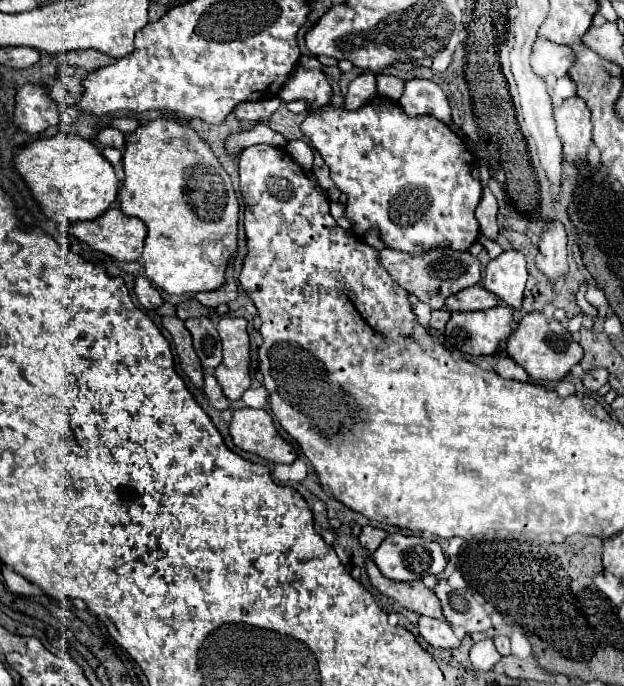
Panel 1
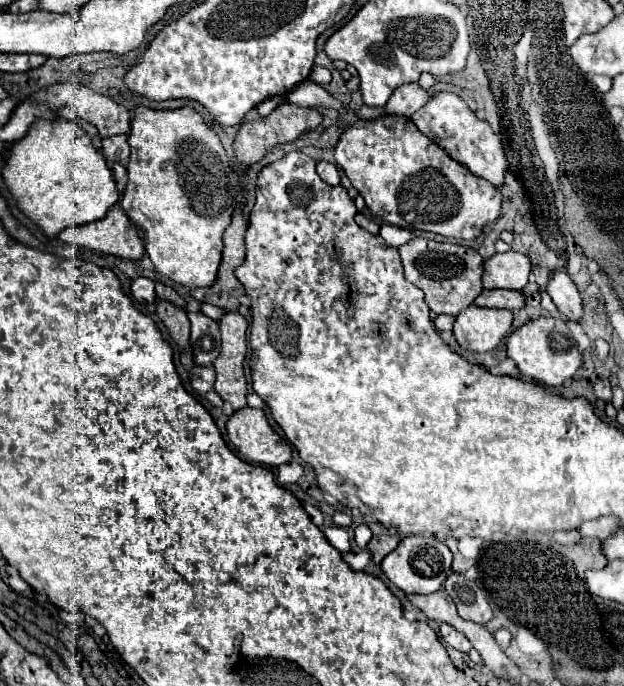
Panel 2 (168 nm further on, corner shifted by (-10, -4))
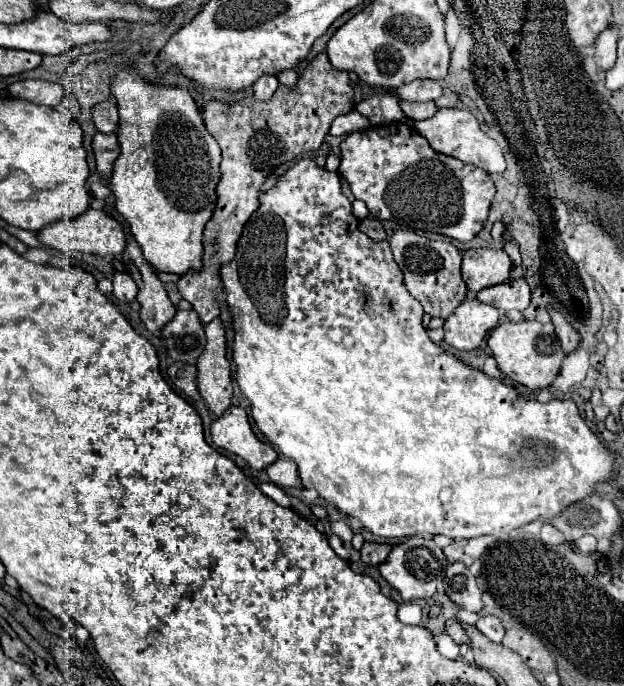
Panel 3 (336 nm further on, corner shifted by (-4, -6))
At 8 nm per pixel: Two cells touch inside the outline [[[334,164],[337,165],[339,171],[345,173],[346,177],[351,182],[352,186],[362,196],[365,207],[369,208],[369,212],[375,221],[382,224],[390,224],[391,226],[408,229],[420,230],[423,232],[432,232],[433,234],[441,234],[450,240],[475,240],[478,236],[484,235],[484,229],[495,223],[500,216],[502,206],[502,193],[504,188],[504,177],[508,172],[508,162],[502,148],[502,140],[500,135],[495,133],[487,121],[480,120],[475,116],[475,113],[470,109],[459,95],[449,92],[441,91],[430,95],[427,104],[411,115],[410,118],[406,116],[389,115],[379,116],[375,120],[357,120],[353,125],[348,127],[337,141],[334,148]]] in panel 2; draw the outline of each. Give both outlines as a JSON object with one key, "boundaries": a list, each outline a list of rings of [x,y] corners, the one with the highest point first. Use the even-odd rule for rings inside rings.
{"boundaries":[[[[441,91],[430,95],[427,104],[410,117],[422,134],[442,146],[451,158],[467,166],[471,173],[488,180],[498,189],[504,188],[504,177],[508,172],[508,162],[502,148],[500,135],[495,133],[487,121],[480,120],[459,95]]],[[[385,114],[375,120],[358,119],[341,133],[334,148],[334,157],[334,164],[345,173],[362,196],[373,219],[380,224],[441,234],[450,240],[472,241],[484,235],[484,229],[495,223],[500,216],[501,190],[488,180],[471,173],[467,166],[456,162],[442,146],[422,134],[406,116]]]]}

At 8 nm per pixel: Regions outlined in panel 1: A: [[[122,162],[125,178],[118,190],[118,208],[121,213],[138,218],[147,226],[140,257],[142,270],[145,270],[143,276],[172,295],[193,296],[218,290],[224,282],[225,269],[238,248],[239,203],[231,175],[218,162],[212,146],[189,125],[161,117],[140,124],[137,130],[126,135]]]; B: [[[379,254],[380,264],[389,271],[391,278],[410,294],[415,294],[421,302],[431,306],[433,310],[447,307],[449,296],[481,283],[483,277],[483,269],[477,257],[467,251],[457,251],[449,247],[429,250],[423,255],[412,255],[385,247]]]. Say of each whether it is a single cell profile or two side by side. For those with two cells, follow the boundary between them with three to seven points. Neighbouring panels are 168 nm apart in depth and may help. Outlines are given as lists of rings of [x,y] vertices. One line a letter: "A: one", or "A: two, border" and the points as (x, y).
A: one
B: one

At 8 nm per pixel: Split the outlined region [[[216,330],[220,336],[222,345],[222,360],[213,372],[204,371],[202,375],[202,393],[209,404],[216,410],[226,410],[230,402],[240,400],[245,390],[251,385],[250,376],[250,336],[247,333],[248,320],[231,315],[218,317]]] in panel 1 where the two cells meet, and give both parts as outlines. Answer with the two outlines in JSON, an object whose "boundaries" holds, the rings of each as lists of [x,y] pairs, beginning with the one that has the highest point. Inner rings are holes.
{"boundaries":[[[[225,315],[215,321],[222,345],[222,360],[213,373],[221,385],[222,394],[228,401],[235,402],[242,398],[252,382],[248,320],[242,316]]],[[[204,371],[202,375],[202,393],[209,404],[216,410],[226,410],[230,406],[230,401],[221,391],[221,385],[217,383],[217,379],[213,372]]]]}

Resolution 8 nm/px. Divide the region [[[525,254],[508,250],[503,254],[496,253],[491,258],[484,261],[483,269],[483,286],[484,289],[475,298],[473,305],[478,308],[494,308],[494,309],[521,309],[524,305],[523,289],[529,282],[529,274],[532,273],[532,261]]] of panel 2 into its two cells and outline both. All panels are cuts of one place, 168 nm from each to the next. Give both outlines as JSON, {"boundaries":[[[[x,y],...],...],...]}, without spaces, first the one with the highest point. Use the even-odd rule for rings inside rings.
{"boundaries":[[[[508,250],[503,254],[496,253],[484,261],[484,289],[513,290],[522,292],[529,282],[532,273],[532,261],[525,254]]],[[[483,289],[481,294],[475,298],[473,305],[478,308],[494,309],[521,309],[524,305],[524,293],[513,290],[487,290]]]]}

